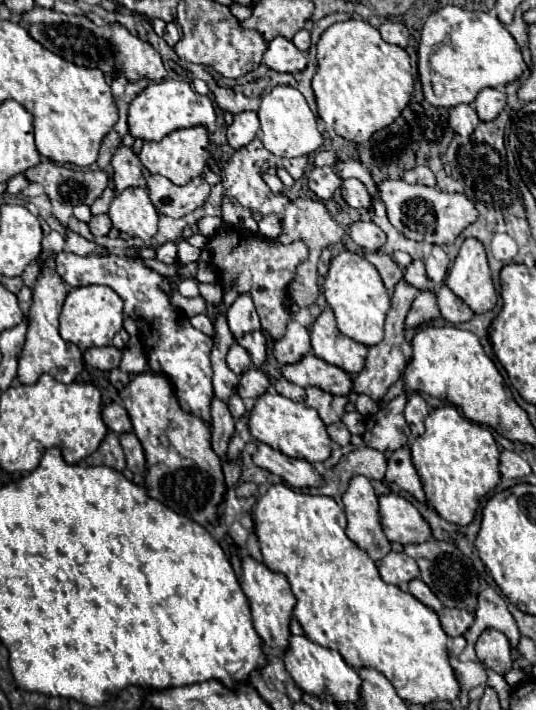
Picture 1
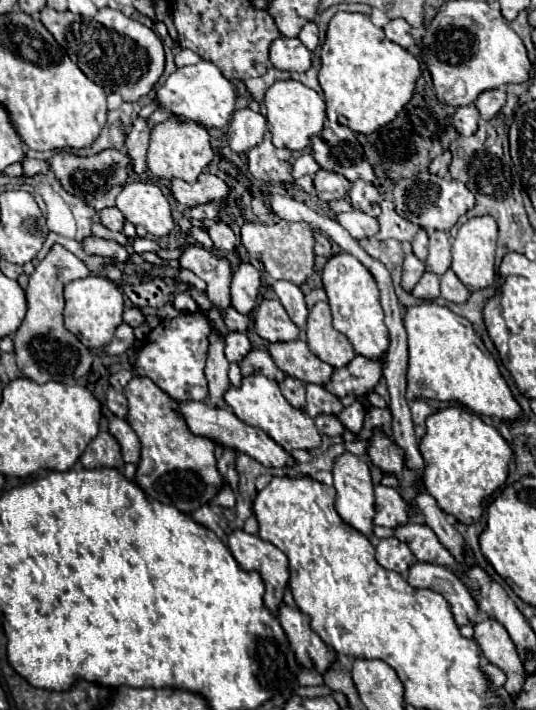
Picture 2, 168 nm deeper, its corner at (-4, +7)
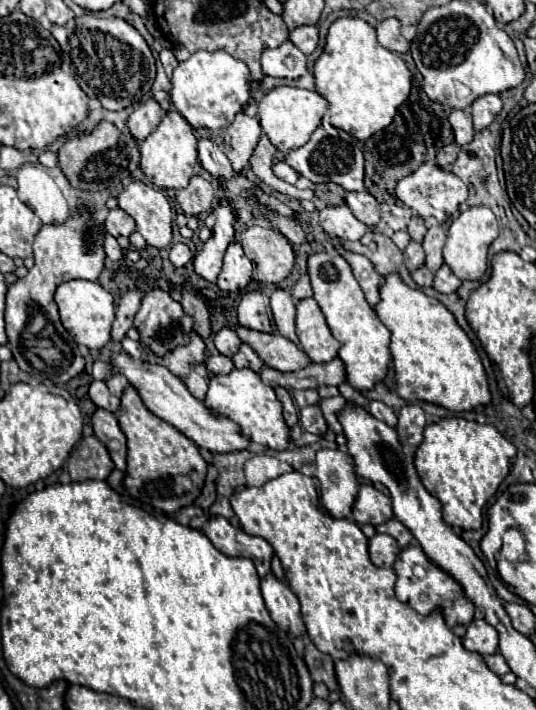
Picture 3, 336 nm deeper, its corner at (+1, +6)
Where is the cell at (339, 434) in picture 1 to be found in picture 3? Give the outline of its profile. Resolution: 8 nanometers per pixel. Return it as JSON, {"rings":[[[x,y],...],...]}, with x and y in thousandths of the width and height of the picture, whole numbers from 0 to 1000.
{"rings":[[[591,569],[562,575],[562,577],[558,577],[558,592],[562,592],[562,603],[565,603],[569,608],[603,614],[606,606],[610,606],[606,586],[603,586],[603,580],[599,580],[599,575],[595,575]]]}

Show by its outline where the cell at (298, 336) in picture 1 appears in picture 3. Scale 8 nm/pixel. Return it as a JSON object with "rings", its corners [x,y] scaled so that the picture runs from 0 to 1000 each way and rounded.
{"rings":[[[461,411],[450,417],[442,431],[442,451],[450,459],[483,465],[483,468],[513,468],[513,456],[506,451],[502,417],[491,411]]]}

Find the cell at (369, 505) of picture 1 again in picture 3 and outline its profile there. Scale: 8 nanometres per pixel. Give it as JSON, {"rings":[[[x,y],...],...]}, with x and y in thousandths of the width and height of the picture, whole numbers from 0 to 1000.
{"rings":[[[599,631],[588,642],[588,656],[603,715],[625,730],[651,730],[651,713],[659,713],[670,685],[659,665],[659,645],[636,634]]]}

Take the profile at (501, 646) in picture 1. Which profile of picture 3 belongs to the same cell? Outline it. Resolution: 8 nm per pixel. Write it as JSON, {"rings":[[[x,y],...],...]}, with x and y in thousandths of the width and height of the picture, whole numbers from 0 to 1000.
{"rings":[[[882,873],[871,882],[871,893],[864,899],[864,910],[868,915],[879,918],[894,918],[897,924],[905,921],[924,921],[927,918],[927,887],[920,887],[916,879],[909,879],[905,873]]]}

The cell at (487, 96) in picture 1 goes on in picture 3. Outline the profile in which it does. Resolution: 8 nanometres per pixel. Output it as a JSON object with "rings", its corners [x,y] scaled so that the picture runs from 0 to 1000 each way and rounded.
{"rings":[[[905,132],[905,135],[890,138],[879,146],[886,183],[905,183],[924,169],[924,163],[935,158],[935,152],[938,152],[938,144],[927,132]]]}

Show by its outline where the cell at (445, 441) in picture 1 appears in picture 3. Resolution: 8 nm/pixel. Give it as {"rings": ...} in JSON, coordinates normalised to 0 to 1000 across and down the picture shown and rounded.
{"rings":[[[826,589],[819,597],[800,597],[789,614],[774,639],[774,659],[797,693],[823,707],[830,738],[860,746],[894,746],[901,718],[950,668],[953,645],[965,639],[965,631],[946,623],[924,600],[868,589]]]}

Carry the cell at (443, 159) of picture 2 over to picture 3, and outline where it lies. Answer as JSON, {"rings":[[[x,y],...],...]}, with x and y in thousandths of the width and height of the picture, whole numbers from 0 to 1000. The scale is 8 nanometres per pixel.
{"rings":[[[834,203],[815,214],[815,231],[826,239],[838,239],[841,231],[853,225],[853,220],[856,220],[856,206],[853,203]]]}

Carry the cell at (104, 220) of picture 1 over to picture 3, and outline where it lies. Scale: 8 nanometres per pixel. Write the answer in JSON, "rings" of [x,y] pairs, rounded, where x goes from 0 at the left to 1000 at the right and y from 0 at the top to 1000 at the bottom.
{"rings":[[[226,293],[203,296],[203,304],[196,310],[196,318],[200,318],[200,327],[207,332],[215,332],[215,335],[218,332],[244,332],[256,324],[252,310],[241,301],[233,301]]]}

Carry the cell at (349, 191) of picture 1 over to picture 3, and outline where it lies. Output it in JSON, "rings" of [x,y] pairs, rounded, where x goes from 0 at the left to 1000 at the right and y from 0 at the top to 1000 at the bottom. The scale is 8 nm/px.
{"rings":[[[647,270],[644,276],[647,290],[655,299],[685,318],[700,318],[707,313],[707,290],[703,282],[688,270]]]}

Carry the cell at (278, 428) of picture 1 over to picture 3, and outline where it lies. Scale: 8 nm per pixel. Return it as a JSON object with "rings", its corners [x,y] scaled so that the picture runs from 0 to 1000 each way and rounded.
{"rings":[[[435,518],[427,527],[405,527],[390,532],[382,572],[401,577],[409,586],[435,592],[461,620],[491,625],[506,634],[532,634],[539,625],[539,603],[528,594],[524,566],[513,561],[509,546],[494,544],[472,521]]]}

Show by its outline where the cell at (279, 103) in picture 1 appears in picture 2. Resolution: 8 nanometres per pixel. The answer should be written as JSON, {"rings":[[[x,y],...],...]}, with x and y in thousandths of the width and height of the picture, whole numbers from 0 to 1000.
{"rings":[[[515,114],[496,128],[493,148],[496,148],[496,170],[507,187],[507,201],[515,207],[563,213],[582,201],[582,193],[593,193],[604,182],[608,170],[604,139],[586,125],[563,120],[560,114]]]}

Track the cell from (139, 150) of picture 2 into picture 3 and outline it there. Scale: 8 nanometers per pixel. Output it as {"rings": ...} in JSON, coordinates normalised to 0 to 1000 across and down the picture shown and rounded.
{"rings":[[[278,138],[274,144],[267,144],[237,169],[237,180],[241,186],[263,200],[271,197],[300,172],[304,166],[304,155],[297,149],[297,144],[289,138]]]}

